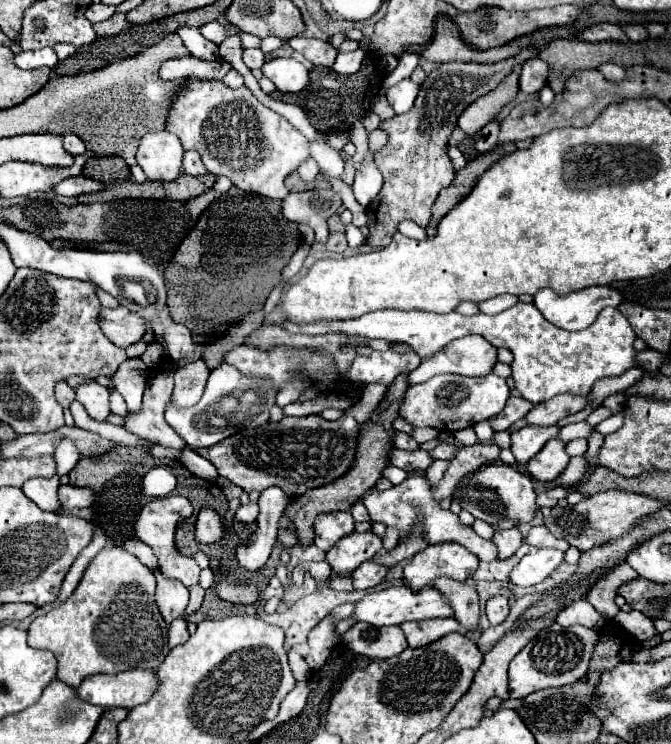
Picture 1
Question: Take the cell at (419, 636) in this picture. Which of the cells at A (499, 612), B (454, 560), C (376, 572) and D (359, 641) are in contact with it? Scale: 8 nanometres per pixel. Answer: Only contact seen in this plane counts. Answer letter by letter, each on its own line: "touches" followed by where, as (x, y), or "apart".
A: apart
B: apart
C: apart
D: touches (403, 634)

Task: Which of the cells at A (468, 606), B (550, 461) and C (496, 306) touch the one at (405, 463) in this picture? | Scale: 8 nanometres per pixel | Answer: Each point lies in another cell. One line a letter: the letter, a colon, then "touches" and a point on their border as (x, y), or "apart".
A: apart
B: apart
C: apart

